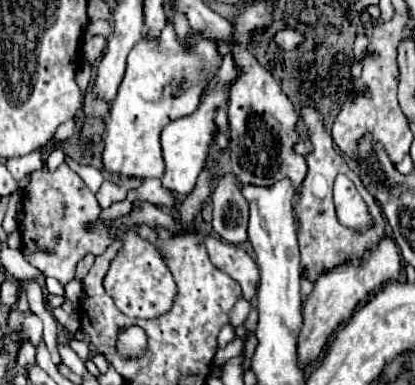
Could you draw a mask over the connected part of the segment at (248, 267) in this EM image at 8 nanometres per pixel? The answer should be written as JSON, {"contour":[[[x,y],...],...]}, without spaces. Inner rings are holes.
{"contour":[[[207,235],[205,243],[207,243],[207,251],[209,251],[213,265],[217,269],[221,269],[223,273],[231,275],[241,285],[243,299],[251,301],[255,297],[257,285],[259,285],[259,269],[257,269],[255,261],[251,259],[251,255],[243,247],[229,245],[211,235]]]}

